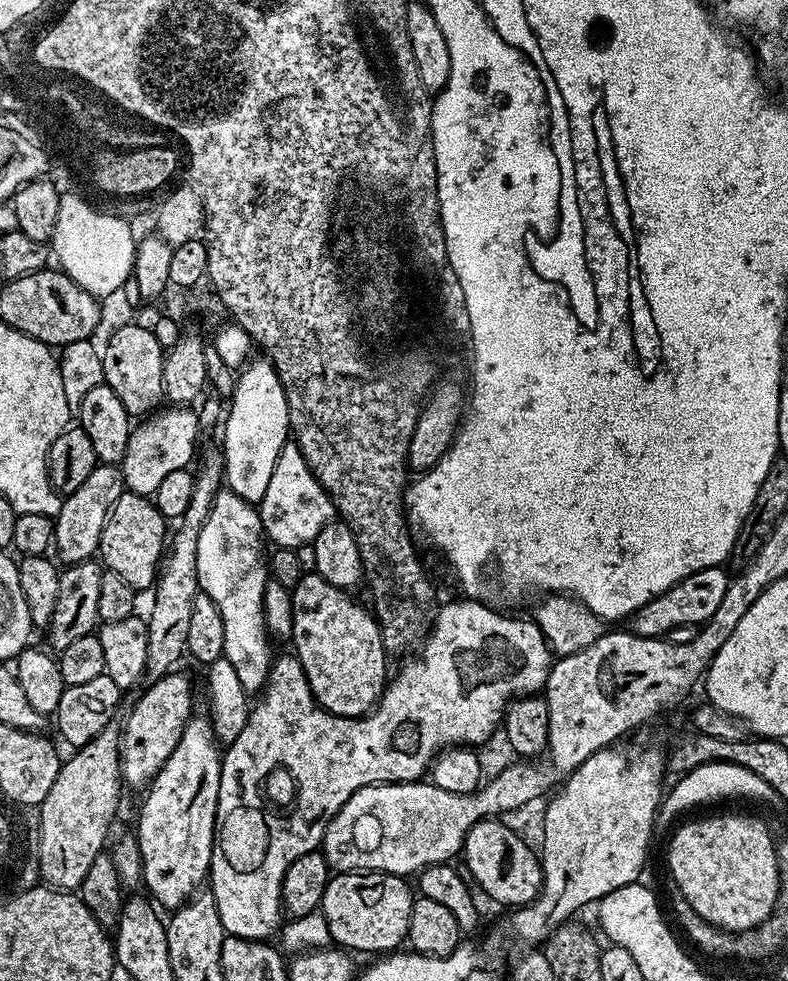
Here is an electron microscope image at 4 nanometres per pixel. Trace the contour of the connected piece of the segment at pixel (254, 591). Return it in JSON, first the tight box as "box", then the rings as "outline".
{"box":[198,488,270,692],"outline":[[[222,488],[198,538],[199,591],[214,598],[222,614],[223,659],[230,662],[245,692],[261,691],[270,678],[270,638],[265,630],[264,594],[270,578],[260,513],[234,491]]]}

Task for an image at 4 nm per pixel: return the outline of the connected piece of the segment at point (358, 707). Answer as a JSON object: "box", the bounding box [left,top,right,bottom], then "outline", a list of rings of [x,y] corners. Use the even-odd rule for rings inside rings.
{"box":[290,574,390,716],"outline":[[[315,574],[302,575],[291,594],[294,630],[290,644],[296,647],[296,656],[308,675],[307,691],[325,712],[367,716],[384,695],[390,676],[384,634],[375,615],[352,597],[355,595]]]}

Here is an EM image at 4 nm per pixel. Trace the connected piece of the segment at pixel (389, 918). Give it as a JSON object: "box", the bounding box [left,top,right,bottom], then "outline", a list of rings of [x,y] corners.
{"box":[319,872,414,954],"outline":[[[341,872],[333,875],[328,881],[319,906],[319,911],[323,913],[326,925],[329,926],[331,939],[341,949],[351,950],[353,953],[388,954],[399,949],[408,938],[410,910],[414,899],[413,889],[412,892],[408,889],[408,883],[409,881],[405,877],[395,876],[389,872]]]}

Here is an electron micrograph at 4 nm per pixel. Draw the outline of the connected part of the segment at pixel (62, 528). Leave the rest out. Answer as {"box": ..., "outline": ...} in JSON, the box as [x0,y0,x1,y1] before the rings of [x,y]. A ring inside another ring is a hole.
{"box":[54,463,125,565],"outline":[[[97,463],[96,468],[90,470],[90,475],[82,482],[82,486],[78,486],[78,490],[67,493],[61,499],[60,509],[54,518],[54,548],[55,551],[60,551],[65,565],[90,560],[97,555],[104,523],[108,521],[108,514],[114,502],[118,502],[118,498],[125,490],[124,476],[117,465]]]}

